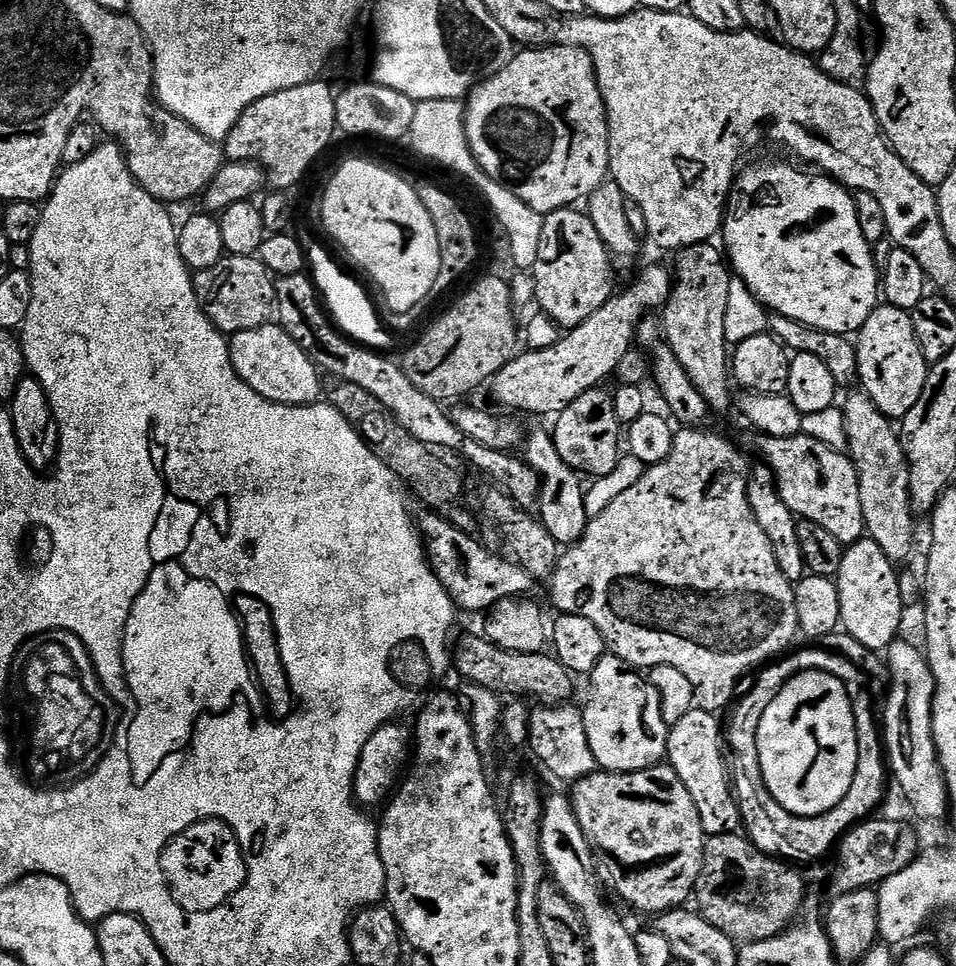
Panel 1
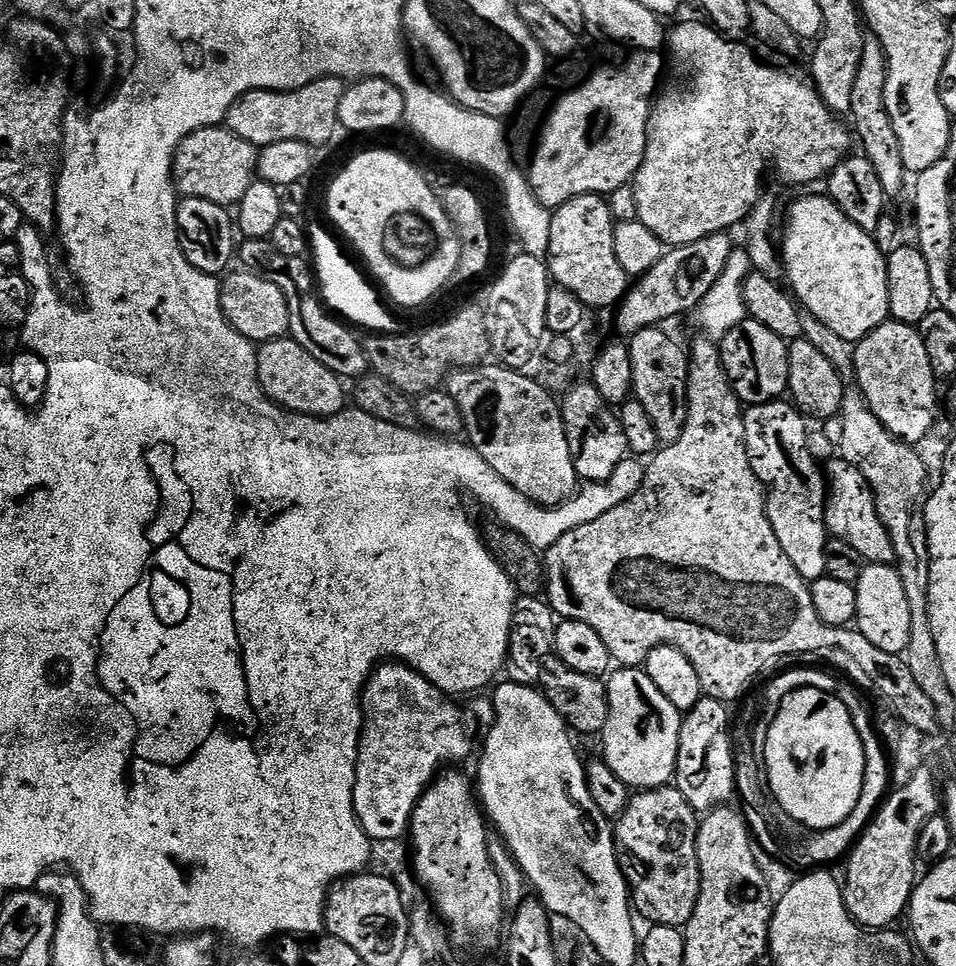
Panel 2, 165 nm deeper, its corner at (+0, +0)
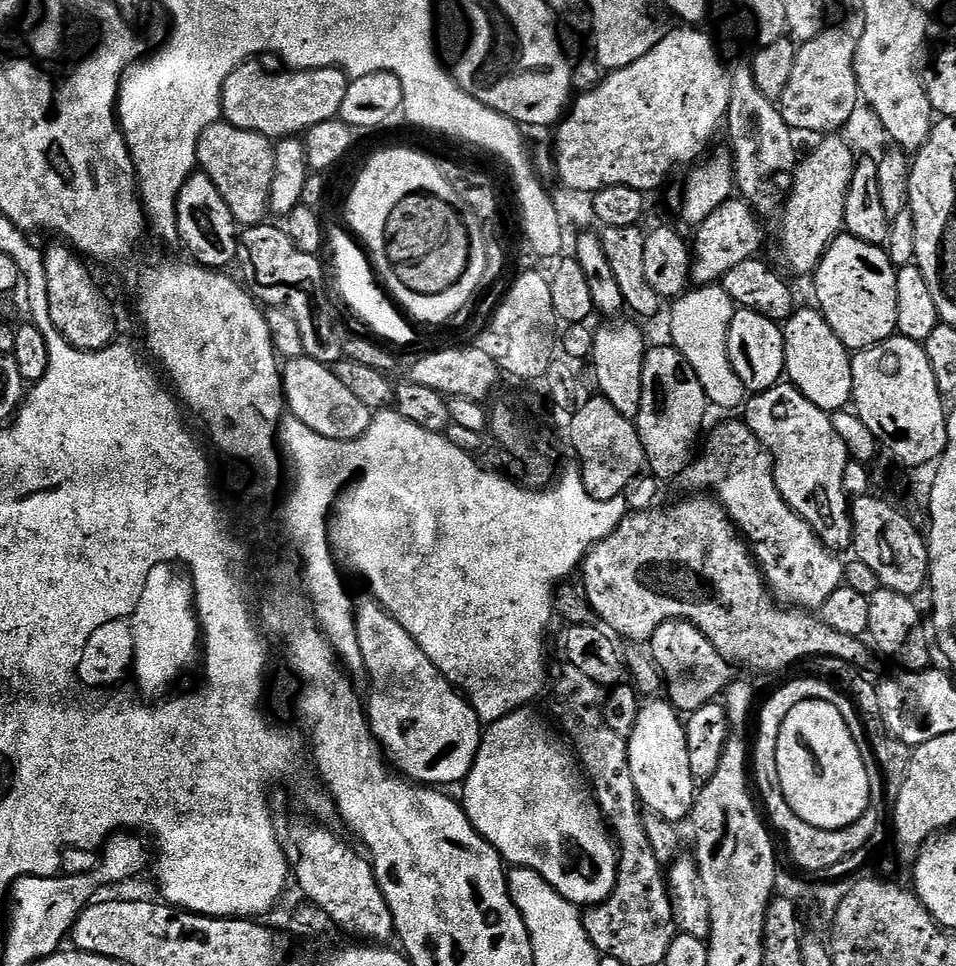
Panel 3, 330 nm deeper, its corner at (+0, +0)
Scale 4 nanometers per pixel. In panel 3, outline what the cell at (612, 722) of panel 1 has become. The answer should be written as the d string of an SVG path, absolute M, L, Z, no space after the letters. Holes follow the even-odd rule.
M652 698L641 707L636 724L628 733L628 766L641 805L660 815L664 822L687 821L696 803L697 781L690 770L685 721L664 698Z

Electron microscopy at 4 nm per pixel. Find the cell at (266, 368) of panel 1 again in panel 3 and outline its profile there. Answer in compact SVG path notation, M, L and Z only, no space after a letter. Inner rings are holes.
M297 356L283 365L282 375L287 411L295 419L310 426L314 434L322 434L322 438L335 440L356 440L366 434L374 412L350 394L349 387L338 380L329 365L309 356Z

